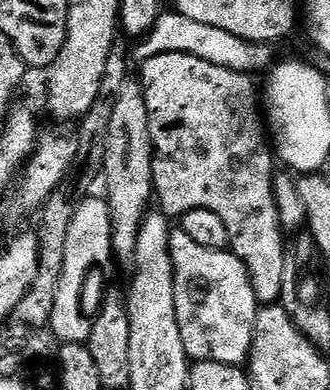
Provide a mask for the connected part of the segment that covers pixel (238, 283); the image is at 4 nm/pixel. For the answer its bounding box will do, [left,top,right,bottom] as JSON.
[168,227,258,366]

